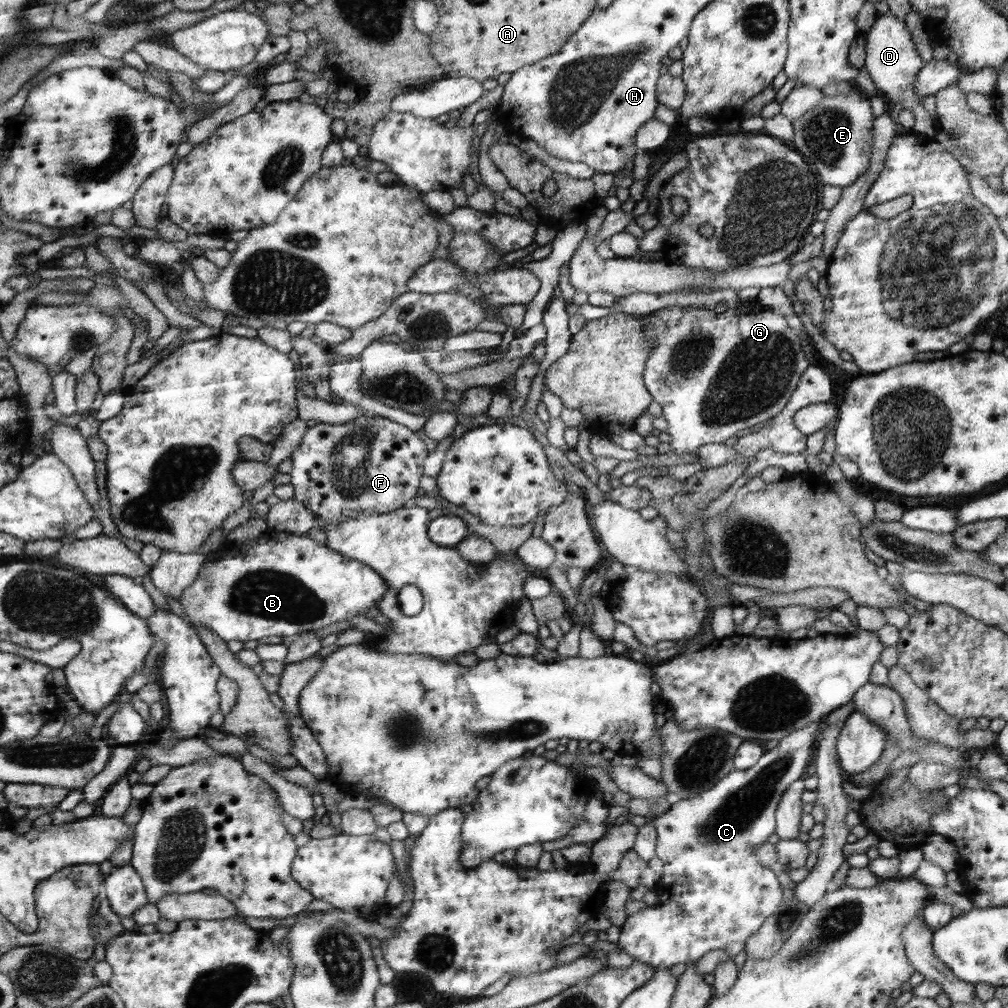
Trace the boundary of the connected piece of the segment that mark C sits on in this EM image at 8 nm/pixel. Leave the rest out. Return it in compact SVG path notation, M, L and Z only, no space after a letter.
M818 720L780 739L778 745L766 750L754 766L746 770L735 768L712 790L695 798L680 800L656 817L655 856L663 862L663 874L656 885L660 902L627 916L620 927L619 948L640 962L668 969L680 962L688 965L711 950L725 949L731 942L745 943L750 936L758 933L762 924L782 902L783 888L777 873L766 868L757 857L757 848L774 834L774 828L777 828L777 820L774 820L777 806L785 791L802 779L820 734L820 722L824 721Z

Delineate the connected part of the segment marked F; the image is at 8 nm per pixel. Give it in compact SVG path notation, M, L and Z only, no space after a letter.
M363 415L346 424L308 427L290 456L294 496L317 518L344 522L357 514L386 514L411 505L424 476L426 442L402 423L382 415Z

